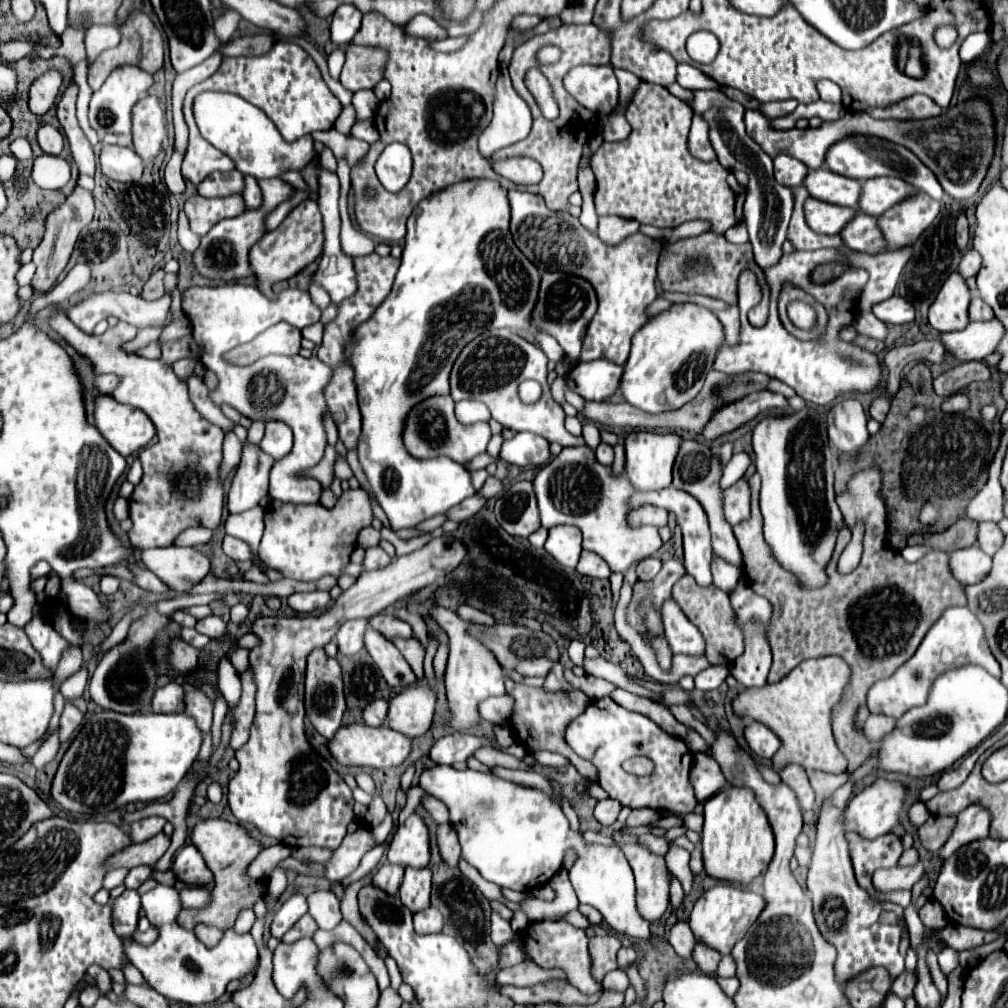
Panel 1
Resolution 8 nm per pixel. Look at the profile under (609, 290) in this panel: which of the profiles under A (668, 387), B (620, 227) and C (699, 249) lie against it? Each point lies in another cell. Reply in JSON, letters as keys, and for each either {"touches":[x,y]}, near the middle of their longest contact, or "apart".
{"A":{"touches":[631,340]},"B":{"touches":[617,242]},"C":{"touches":[657,270]}}

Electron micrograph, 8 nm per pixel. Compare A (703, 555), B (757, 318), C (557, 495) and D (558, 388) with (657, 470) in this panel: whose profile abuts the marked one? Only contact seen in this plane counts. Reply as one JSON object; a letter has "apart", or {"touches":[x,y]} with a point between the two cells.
{"A":{"touches":[654,489]},"B":"apart","C":{"touches":[629,480]},"D":"apart"}

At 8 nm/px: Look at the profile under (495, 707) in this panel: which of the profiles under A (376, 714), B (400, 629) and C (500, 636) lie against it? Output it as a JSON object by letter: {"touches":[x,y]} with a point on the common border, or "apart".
{"A":"apart","B":"apart","C":"apart"}

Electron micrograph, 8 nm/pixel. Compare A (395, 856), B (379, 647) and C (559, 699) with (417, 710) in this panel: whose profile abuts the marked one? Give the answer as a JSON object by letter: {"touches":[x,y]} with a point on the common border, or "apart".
{"A":"apart","B":{"touches":[408,686]},"C":"apart"}

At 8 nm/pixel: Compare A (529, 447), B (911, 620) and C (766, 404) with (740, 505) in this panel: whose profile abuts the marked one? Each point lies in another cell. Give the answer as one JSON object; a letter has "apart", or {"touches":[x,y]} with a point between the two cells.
{"A":"apart","B":{"touches":[750,505]},"C":"apart"}

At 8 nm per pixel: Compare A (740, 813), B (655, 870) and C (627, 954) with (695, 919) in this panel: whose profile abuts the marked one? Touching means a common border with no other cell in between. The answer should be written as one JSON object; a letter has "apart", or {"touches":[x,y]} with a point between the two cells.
{"A":{"touches":[735,884]},"B":"apart","C":"apart"}

